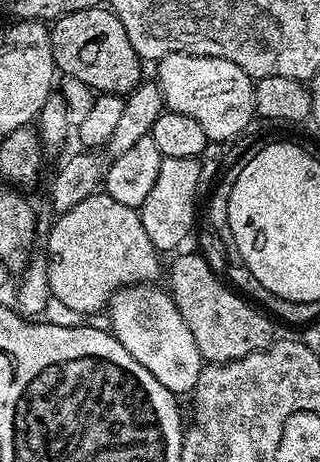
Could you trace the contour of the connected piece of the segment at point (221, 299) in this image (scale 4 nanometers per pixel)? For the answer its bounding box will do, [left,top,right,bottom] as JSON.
[169,251,273,364]

